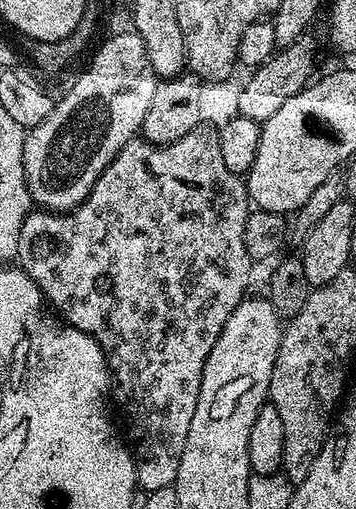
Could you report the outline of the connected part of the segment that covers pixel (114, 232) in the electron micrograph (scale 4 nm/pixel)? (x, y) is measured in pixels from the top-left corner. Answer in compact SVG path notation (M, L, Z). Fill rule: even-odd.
M197 126L194 130L190 130L190 134L186 134L186 138L178 138L178 142L174 142L173 144L161 144L157 146L143 138L130 141L126 146L122 146L122 150L110 162L110 166L106 166L106 170L102 170L98 182L94 182L90 194L81 204L73 208L70 212L49 212L47 210L33 210L29 212L28 217L22 222L22 234L18 238L19 267L23 268L24 272L30 278L34 278L34 282L40 288L40 292L44 295L45 301L55 309L59 319L70 326L74 326L78 330L82 330L86 334L90 334L96 339L98 346L104 351L110 377L110 396L115 403L117 400L117 402L124 407L124 416L128 419L129 430L132 431L130 447L133 456L136 457L136 483L145 493L153 492L154 490L162 490L163 488L171 488L175 485L176 475L178 474L178 462L182 462L182 446L186 446L186 434L190 434L190 418L194 418L194 406L198 406L198 390L202 386L202 370L206 366L206 358L210 354L210 350L214 350L214 342L218 342L218 334L222 334L222 330L226 326L230 314L240 305L240 301L245 299L247 292L244 291L248 288L248 279L251 278L252 268L254 268L253 260L246 254L246 242L244 241L244 227L246 226L246 218L250 211L247 183L245 183L241 177L235 176L226 166L226 161L222 158L222 145L218 142L218 138L220 137L219 131L217 131L215 127L204 127L205 126Z

